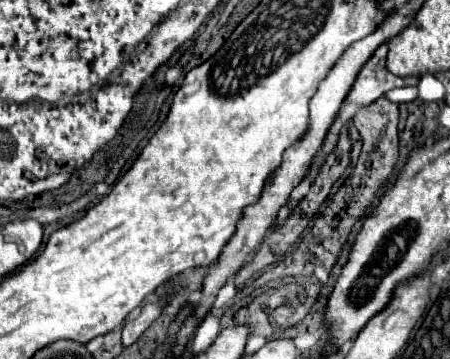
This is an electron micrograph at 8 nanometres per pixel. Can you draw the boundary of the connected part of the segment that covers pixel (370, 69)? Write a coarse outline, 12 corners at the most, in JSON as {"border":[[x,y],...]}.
{"border":[[381,44],[361,68],[347,100],[369,106],[397,86],[417,86],[419,76],[397,78]]}

